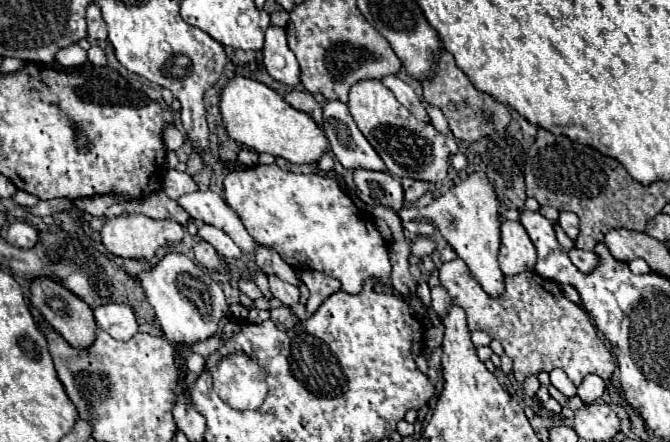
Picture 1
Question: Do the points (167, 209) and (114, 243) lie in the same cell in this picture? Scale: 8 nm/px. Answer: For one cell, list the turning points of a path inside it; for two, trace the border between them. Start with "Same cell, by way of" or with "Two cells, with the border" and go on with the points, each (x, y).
Two cells, with the border (100, 232), (103, 229), (103, 225), (110, 218), (126, 214), (145, 214), (147, 217), (157, 221), (176, 221), (185, 227)

